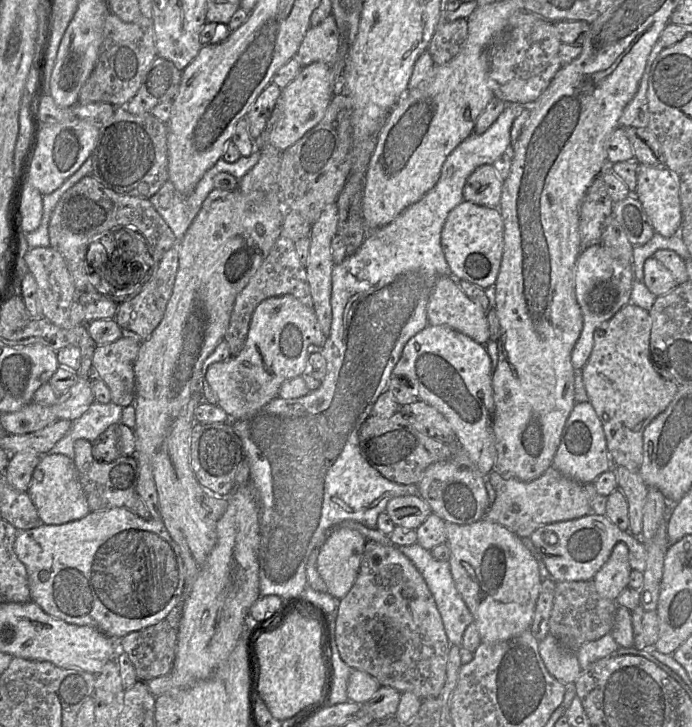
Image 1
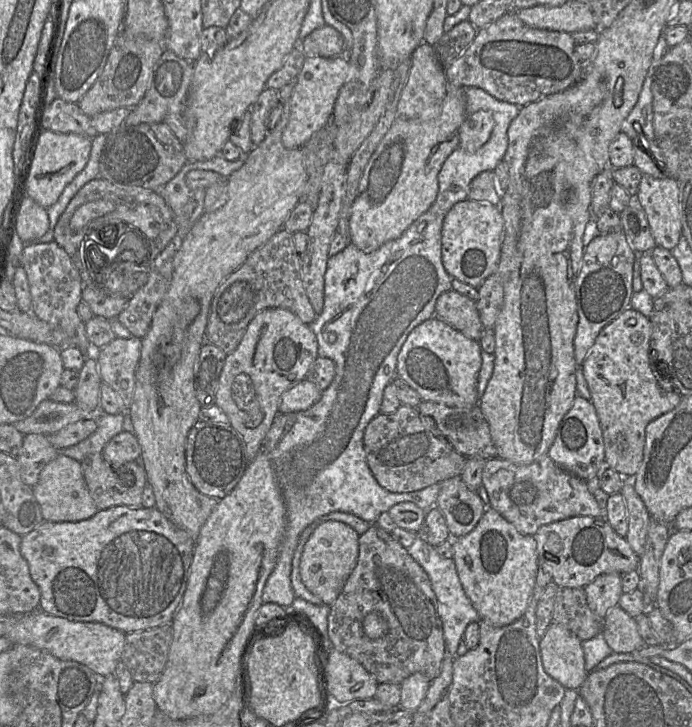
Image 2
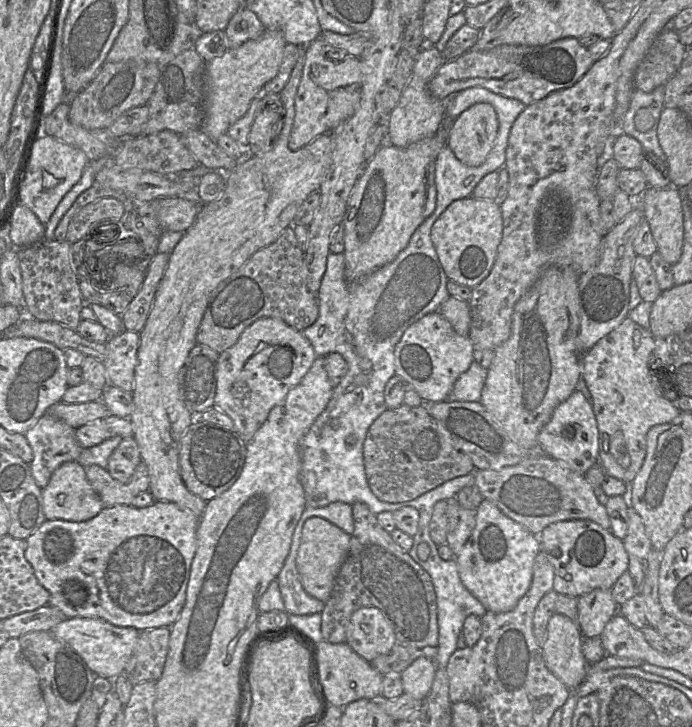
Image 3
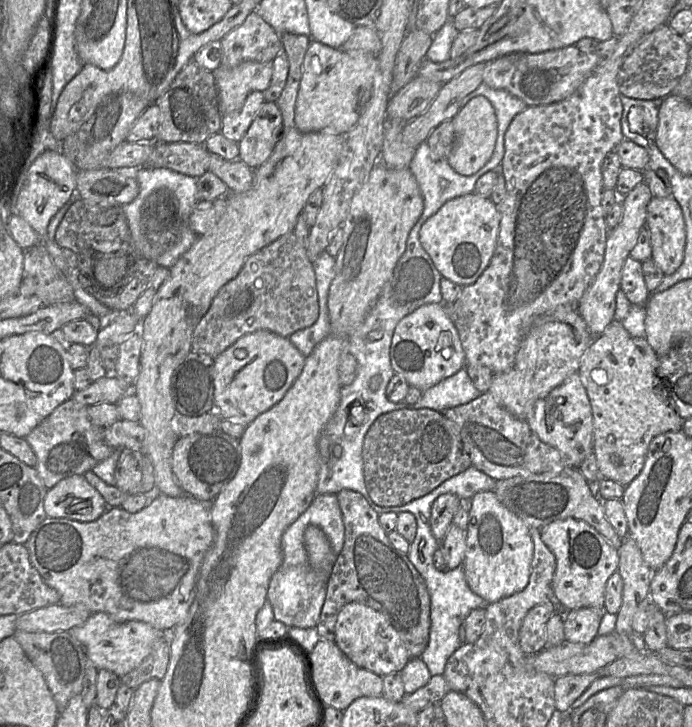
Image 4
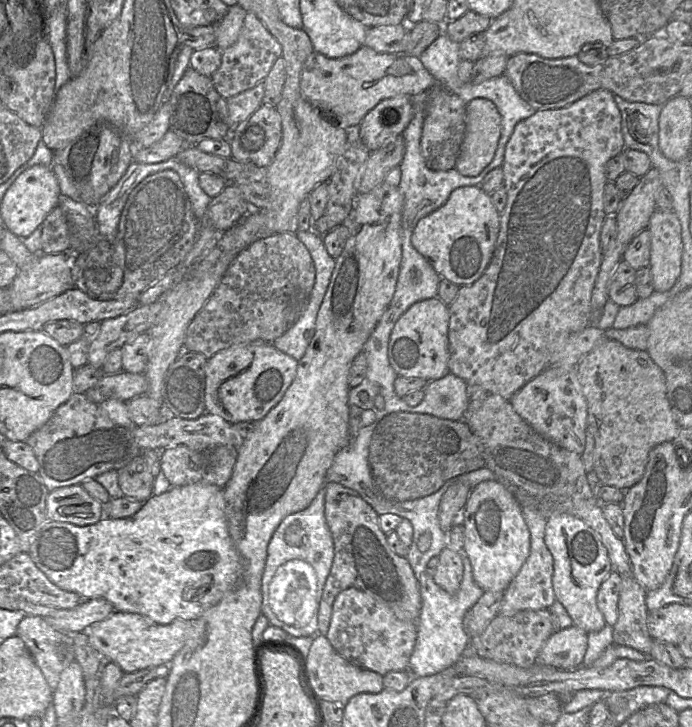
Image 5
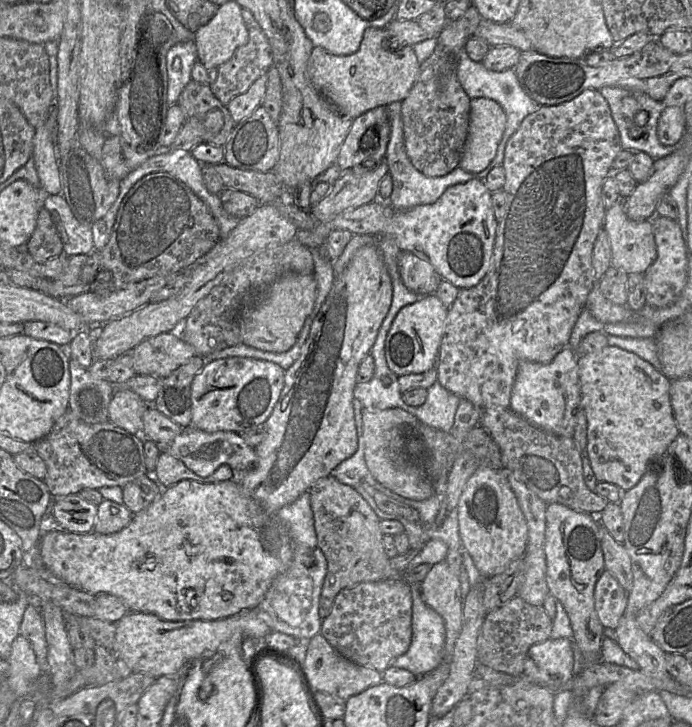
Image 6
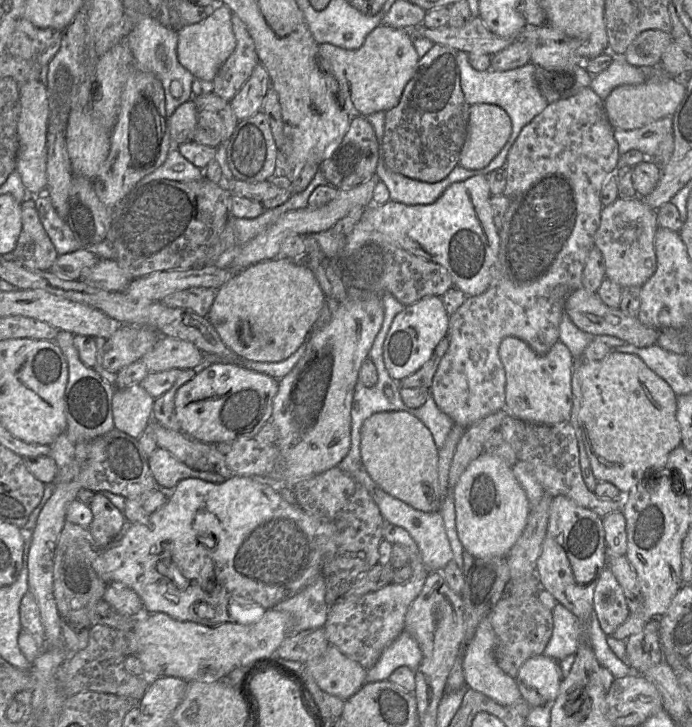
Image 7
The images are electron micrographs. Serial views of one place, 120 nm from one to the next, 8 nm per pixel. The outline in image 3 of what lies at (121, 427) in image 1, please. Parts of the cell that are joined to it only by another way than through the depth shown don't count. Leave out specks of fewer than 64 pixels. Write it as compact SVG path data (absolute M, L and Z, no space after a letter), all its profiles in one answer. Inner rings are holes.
M123 438L111 453L107 470L113 479L127 483L140 462L141 455L135 438Z

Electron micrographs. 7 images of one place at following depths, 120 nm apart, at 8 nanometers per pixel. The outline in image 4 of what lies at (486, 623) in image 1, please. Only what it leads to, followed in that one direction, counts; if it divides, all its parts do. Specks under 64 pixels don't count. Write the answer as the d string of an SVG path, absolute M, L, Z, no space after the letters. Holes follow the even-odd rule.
M482 491L471 498L464 559L469 588L491 604L522 591L529 583L534 543L530 528L507 509L493 491Z

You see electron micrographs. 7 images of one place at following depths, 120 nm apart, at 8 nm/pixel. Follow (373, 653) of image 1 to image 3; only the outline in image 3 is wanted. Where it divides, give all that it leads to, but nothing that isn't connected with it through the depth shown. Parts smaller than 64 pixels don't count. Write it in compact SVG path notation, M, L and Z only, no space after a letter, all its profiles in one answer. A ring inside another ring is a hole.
M353 503L352 514L354 531L349 552L321 612L321 633L330 643L345 643L352 614L362 607L377 607L393 628L395 643L387 654L376 657L370 664L382 676L401 675L417 658L434 660L437 654L437 603L433 583L430 575L381 527L365 503Z

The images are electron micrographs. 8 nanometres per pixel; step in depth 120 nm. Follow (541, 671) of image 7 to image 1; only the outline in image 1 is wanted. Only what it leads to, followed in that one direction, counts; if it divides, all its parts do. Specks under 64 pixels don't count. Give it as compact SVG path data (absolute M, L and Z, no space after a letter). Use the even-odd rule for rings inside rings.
M617 543L606 563L593 578L598 593L604 598L616 600L629 587L631 571L627 545Z

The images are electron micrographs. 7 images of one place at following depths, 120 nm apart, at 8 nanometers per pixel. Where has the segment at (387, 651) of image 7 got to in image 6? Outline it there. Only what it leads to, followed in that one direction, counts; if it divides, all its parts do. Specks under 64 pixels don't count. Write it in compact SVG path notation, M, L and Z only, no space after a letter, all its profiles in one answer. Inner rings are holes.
M412 583L412 639L406 653L392 667L410 671L417 678L444 662L445 626L442 617L422 599L420 585Z

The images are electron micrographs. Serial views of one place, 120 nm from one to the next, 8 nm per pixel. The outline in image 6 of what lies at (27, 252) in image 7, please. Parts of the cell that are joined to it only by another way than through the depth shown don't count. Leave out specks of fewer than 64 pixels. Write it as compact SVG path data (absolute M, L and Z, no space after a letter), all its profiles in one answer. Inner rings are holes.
M49 210L39 211L36 227L29 238L27 251L37 261L45 261L63 255L63 242Z

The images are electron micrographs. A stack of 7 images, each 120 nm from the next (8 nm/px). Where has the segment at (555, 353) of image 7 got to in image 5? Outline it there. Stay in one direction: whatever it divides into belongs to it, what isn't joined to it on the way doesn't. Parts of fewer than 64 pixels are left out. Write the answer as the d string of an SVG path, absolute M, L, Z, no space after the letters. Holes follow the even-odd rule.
M547 367L509 400L515 412L538 434L569 451L581 454L587 431L587 402L575 368Z

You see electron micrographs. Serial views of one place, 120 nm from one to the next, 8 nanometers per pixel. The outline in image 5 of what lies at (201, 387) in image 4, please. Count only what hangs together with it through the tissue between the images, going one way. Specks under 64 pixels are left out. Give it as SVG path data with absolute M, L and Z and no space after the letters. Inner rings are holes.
M183 351L166 372L162 385L162 406L174 417L196 419L206 413L205 365L207 359L197 352Z

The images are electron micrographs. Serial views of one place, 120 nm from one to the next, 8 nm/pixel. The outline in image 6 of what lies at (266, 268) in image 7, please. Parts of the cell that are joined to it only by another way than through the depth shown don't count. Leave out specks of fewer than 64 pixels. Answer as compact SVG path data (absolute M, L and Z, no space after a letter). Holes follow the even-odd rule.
M287 273L281 276L242 322L241 344L267 352L286 352L295 344L305 319L312 312L316 295L317 282L313 274Z

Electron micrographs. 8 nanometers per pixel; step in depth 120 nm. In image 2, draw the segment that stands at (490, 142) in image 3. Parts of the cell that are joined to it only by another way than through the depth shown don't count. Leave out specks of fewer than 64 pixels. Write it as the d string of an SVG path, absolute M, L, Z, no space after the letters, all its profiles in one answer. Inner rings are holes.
M480 109L468 114L459 128L459 147L467 153L475 153L489 140L493 127L491 111Z

